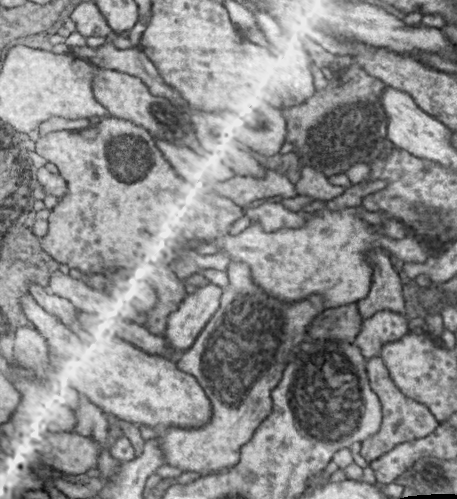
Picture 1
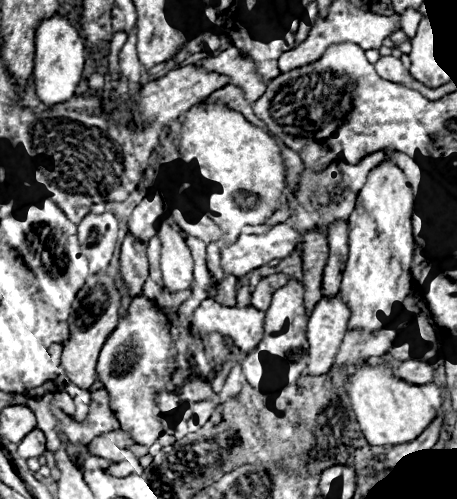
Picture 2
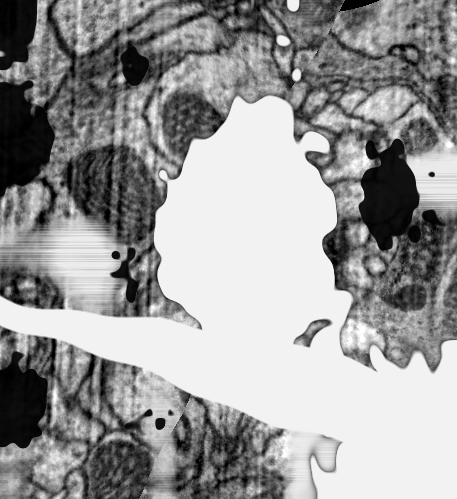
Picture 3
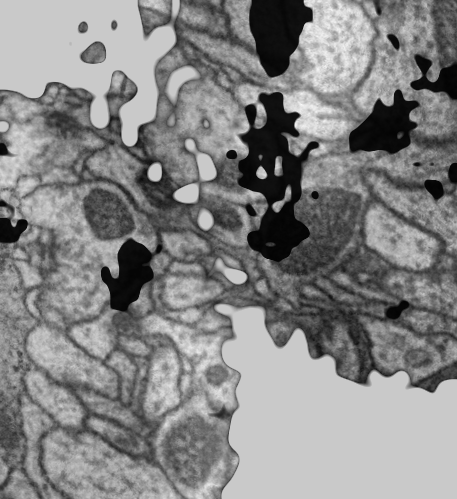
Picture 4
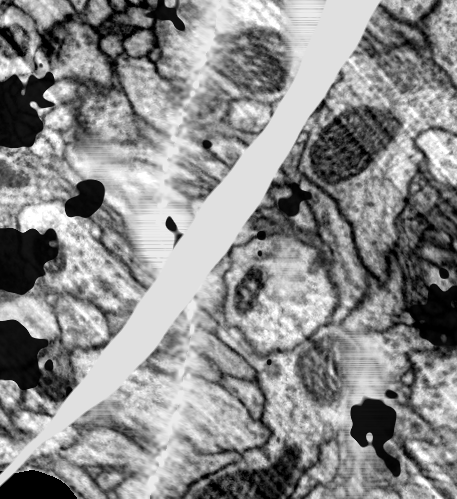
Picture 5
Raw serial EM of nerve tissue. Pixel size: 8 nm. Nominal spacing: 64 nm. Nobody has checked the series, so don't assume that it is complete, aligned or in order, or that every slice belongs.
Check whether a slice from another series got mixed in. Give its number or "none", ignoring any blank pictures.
none

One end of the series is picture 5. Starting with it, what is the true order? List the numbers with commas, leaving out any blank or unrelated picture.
5, 3, 2, 4, 1

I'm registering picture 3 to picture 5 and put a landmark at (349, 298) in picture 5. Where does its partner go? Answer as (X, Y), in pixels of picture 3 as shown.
(102, 401)

